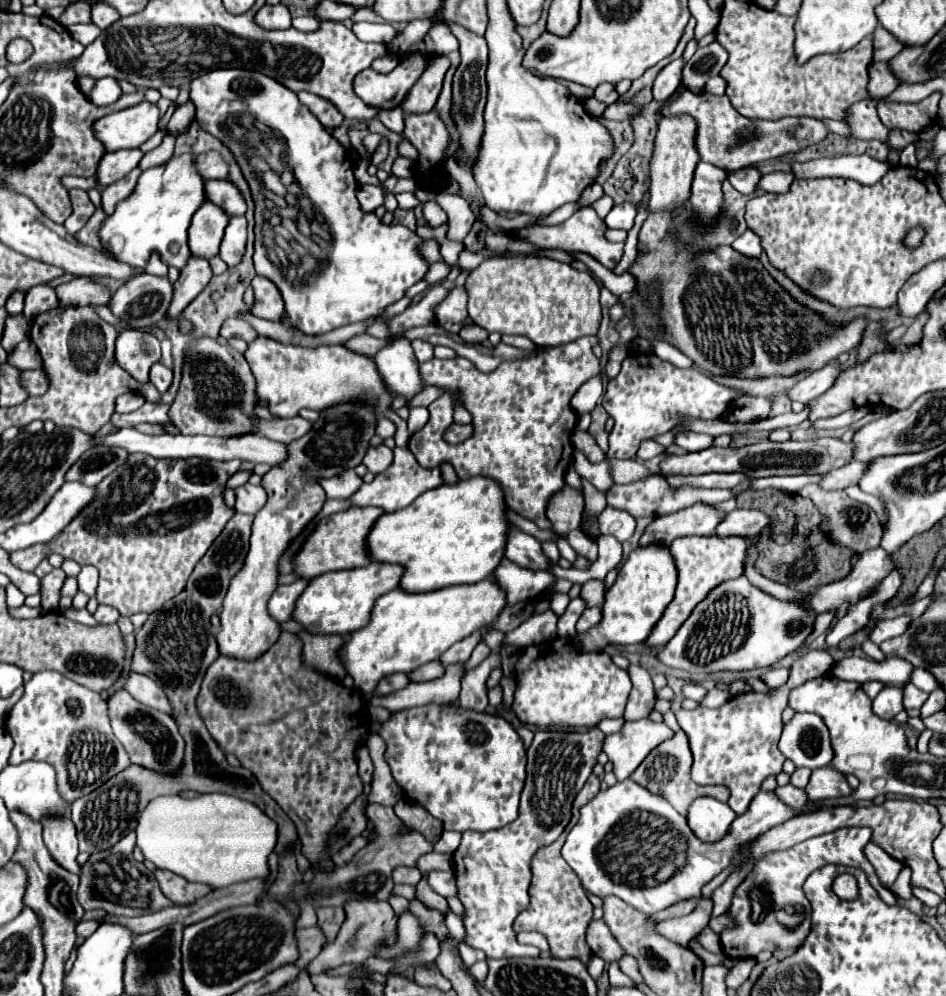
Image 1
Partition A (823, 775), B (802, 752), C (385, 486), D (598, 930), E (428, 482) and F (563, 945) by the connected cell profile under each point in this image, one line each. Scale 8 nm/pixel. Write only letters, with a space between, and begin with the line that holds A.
A
B
C E
D
F

